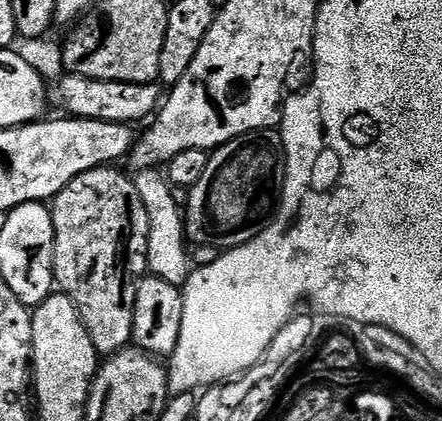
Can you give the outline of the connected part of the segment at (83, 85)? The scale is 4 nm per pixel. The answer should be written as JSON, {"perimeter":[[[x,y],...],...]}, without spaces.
{"perimeter":[[[67,72],[56,84],[53,84],[53,100],[54,103],[56,100],[67,111],[64,113],[71,118],[135,126],[138,125],[138,120],[146,121],[160,107],[161,92],[159,96],[158,87],[160,88],[160,85],[155,82],[134,84],[133,82],[95,81],[93,78],[79,77],[75,73]]]}

